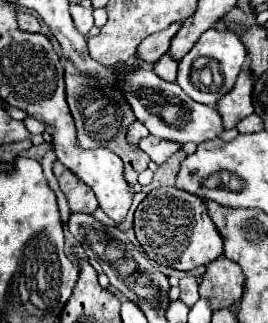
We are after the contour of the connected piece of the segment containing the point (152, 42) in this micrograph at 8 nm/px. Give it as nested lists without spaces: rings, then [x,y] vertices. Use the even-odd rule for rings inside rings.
[[[176,21],[172,23],[168,29],[156,33],[156,35],[150,35],[146,37],[140,45],[138,45],[138,51],[136,55],[140,55],[140,59],[148,61],[148,63],[156,63],[170,47],[170,39],[178,33],[178,29],[182,27],[182,21]]]

